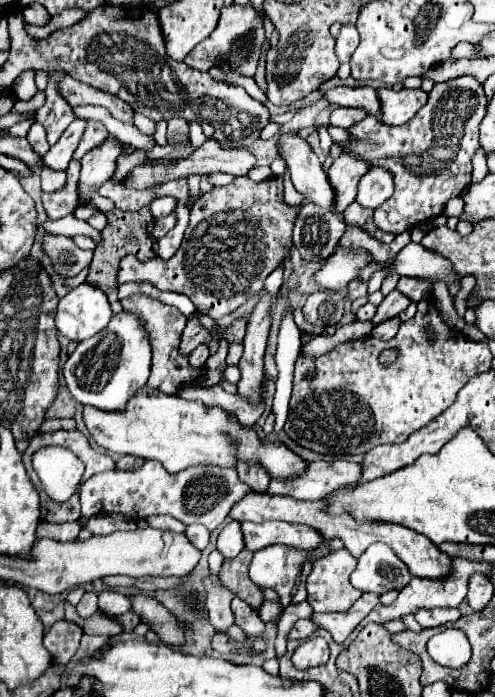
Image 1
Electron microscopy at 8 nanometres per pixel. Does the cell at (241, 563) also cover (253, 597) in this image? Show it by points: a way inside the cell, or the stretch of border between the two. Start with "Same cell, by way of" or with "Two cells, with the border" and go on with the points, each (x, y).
Same cell, by way of (248, 586)

